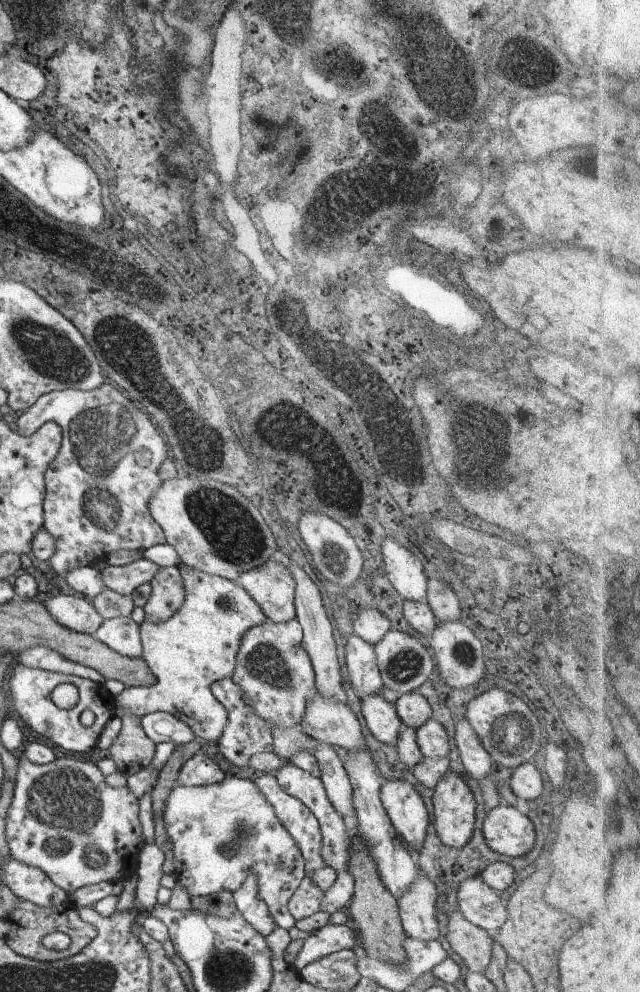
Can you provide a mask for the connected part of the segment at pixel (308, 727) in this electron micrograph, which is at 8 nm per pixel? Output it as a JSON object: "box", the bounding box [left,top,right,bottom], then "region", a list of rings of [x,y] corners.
{"box":[299,695,369,752],"region":[[[320,695],[308,700],[299,729],[319,743],[342,747],[348,752],[369,750],[360,723],[347,704],[326,700]]]}

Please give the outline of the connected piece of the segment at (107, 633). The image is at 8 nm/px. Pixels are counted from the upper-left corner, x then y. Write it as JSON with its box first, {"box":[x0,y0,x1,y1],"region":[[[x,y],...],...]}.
{"box":[101,617,143,658],"region":[[[116,617],[103,621],[101,639],[107,647],[128,658],[140,658],[143,646],[140,625],[131,617]]]}

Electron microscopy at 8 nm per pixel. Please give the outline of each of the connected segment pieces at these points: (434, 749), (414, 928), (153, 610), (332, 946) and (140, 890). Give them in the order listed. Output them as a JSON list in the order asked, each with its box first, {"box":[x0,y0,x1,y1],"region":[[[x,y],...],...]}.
[{"box":[415,718,450,758],"region":[[[433,718],[428,719],[420,728],[415,729],[418,748],[425,757],[444,758],[450,752],[450,740],[446,730]]]},{"box":[397,868,440,942],"region":[[[418,868],[414,884],[397,900],[405,933],[413,939],[430,942],[440,935],[436,918],[438,892],[426,872]]]},{"box":[143,567,186,624],"region":[[[160,567],[151,580],[152,592],[143,607],[144,621],[160,624],[170,620],[182,606],[186,592],[179,567]]]},{"box":[292,924,358,971],"region":[[[328,924],[304,939],[304,946],[292,966],[300,971],[333,952],[353,950],[358,941],[358,936],[348,926]]]},{"box":[135,843,166,913],"region":[[[152,843],[145,845],[138,858],[137,872],[138,885],[135,891],[138,904],[149,913],[156,901],[156,893],[160,885],[160,878],[163,875],[163,864],[166,860],[164,852]]]}]

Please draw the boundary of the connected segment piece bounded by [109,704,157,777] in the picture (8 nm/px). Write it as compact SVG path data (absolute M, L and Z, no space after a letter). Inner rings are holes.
M115 707L115 714L122 720L119 735L110 746L110 758L118 772L131 777L141 768L150 767L157 744L152 742L141 725L141 718Z

